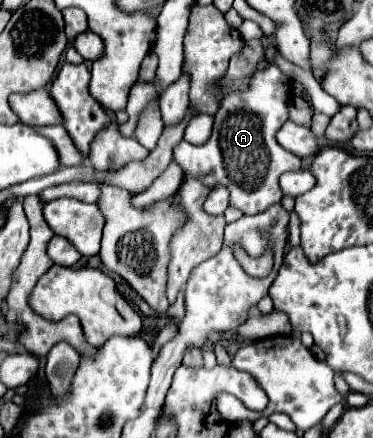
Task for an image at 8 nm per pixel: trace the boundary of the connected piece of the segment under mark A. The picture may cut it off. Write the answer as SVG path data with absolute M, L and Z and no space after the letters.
M268 64L266 70L252 76L248 90L232 92L222 100L222 106L214 116L214 132L210 140L202 146L182 140L174 148L174 162L210 190L218 184L226 186L230 190L230 206L244 214L258 214L272 204L278 204L284 196L278 178L284 172L300 170L300 158L276 142L278 128L288 120L290 86L292 80L274 64Z

